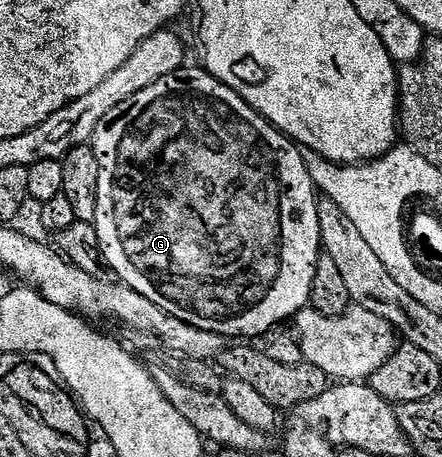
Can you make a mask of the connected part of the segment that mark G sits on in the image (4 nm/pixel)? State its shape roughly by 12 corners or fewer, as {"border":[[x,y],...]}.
{"border":[[206,72],[100,119],[121,284],[227,339],[310,305],[320,197]]}

